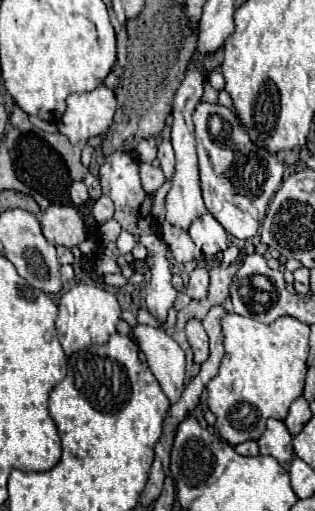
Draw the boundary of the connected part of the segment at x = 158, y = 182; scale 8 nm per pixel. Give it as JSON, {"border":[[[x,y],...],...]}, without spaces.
{"border":[[[140,163],[140,177],[142,177],[142,187],[146,193],[154,193],[164,183],[162,169],[154,167],[150,163]]]}

